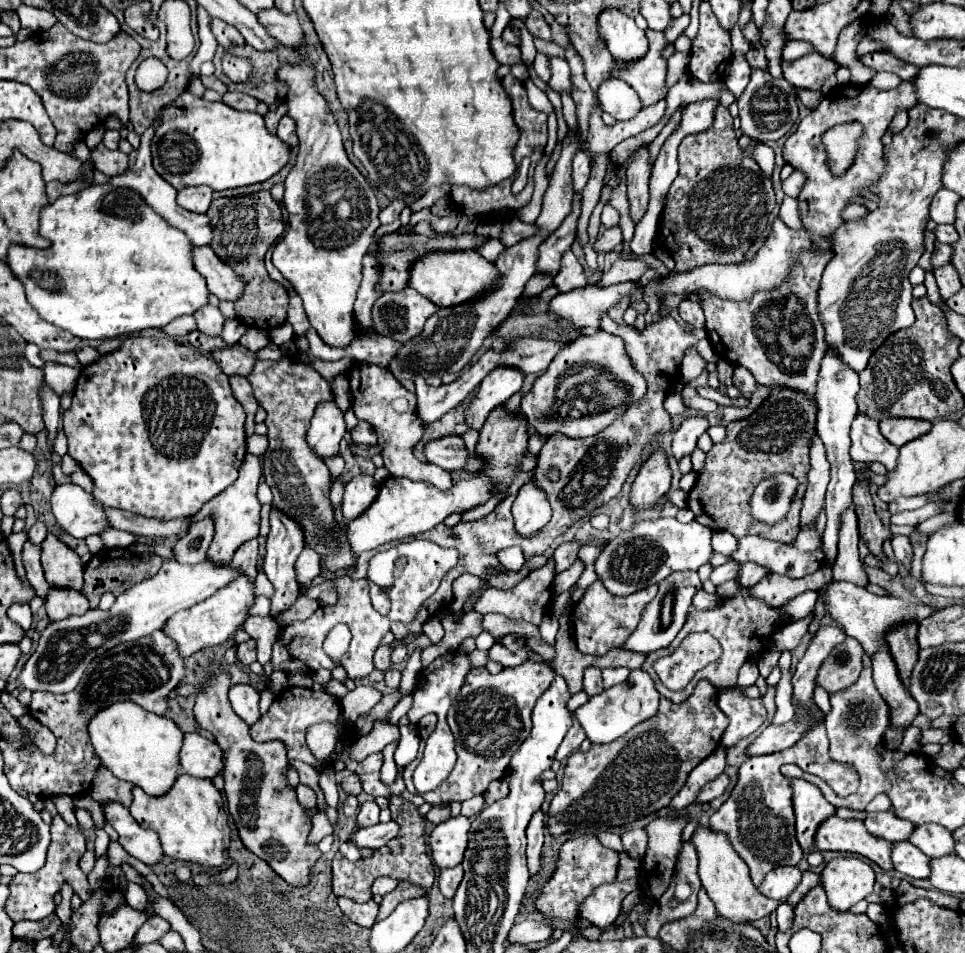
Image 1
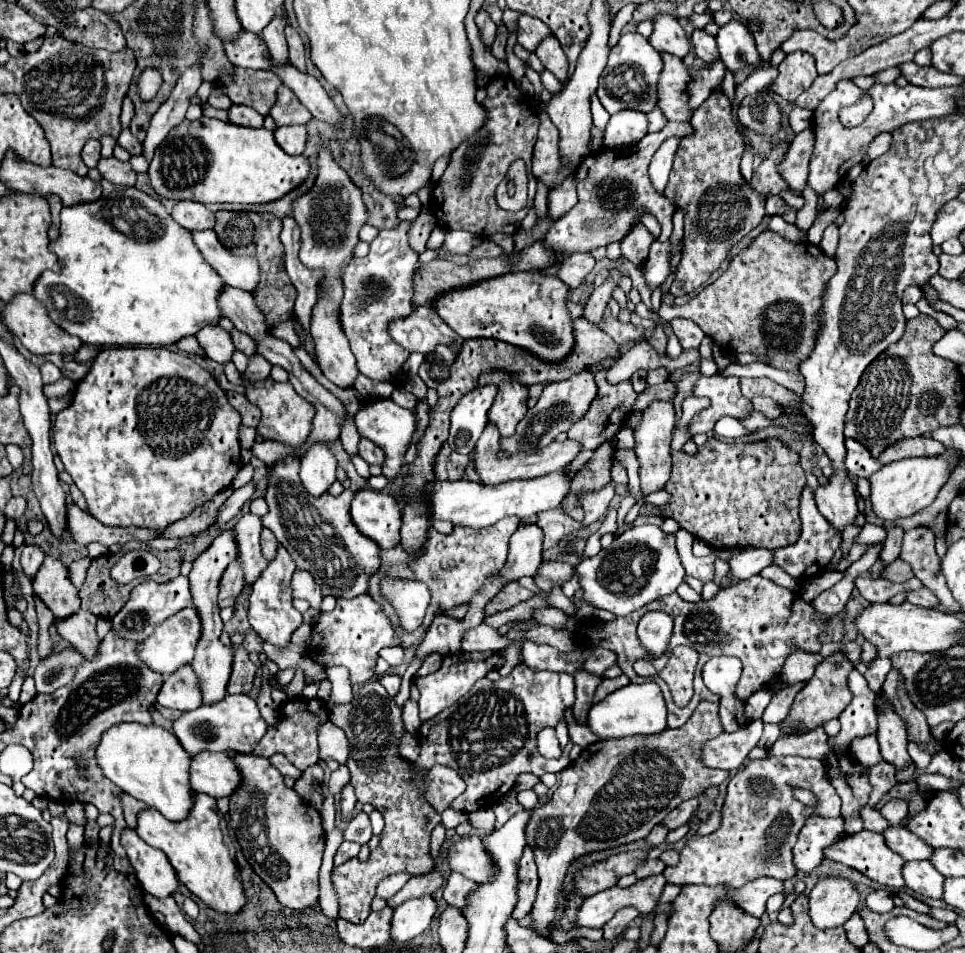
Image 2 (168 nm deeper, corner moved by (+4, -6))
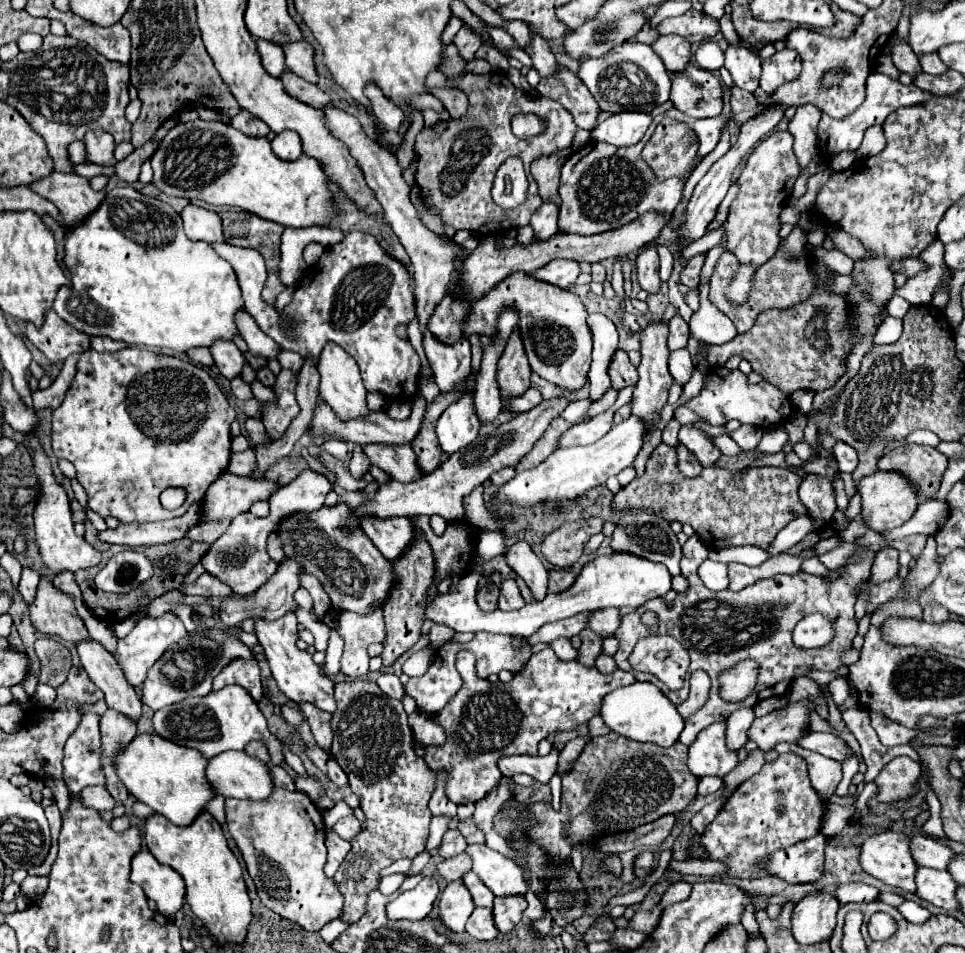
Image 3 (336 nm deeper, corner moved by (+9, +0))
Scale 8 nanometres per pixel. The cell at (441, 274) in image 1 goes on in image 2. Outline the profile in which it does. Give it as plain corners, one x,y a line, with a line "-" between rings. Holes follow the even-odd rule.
510,272
448,292
434,302
440,318
464,340
494,338
536,354
542,362
562,362
572,354
574,326
568,312
568,286
542,272

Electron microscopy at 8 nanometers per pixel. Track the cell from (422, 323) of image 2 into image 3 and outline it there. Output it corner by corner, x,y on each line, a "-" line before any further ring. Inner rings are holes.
425,330
423,350
435,370
435,382
441,392
459,386
459,380
463,380
463,376
471,372
471,344
465,336
447,346
429,330

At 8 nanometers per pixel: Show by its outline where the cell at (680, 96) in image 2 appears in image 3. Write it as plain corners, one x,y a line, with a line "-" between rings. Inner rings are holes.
687,64
683,72
671,74
671,102
677,110
691,118
709,118
721,114
719,80
695,64

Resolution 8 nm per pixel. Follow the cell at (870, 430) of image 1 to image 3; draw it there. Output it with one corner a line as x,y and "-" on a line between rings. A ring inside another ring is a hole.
839,440
833,446
833,456
837,458
841,472
853,472
857,468
857,452
849,444
845,444
845,442

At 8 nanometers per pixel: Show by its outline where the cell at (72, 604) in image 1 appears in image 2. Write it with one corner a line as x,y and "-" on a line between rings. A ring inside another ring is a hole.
80,610
80,612
72,614
70,618
56,622
56,628
58,628
58,634
68,644
72,644
76,650
80,650
80,654
84,654
86,660
92,660
100,650
96,622
98,622
98,618
94,614

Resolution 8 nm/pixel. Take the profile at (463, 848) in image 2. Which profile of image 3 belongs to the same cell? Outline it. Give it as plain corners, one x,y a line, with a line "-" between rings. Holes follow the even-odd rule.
469,844
465,854
469,854
469,858
473,860
471,872
475,872
495,896
527,892
523,874
513,860
507,860
485,844

